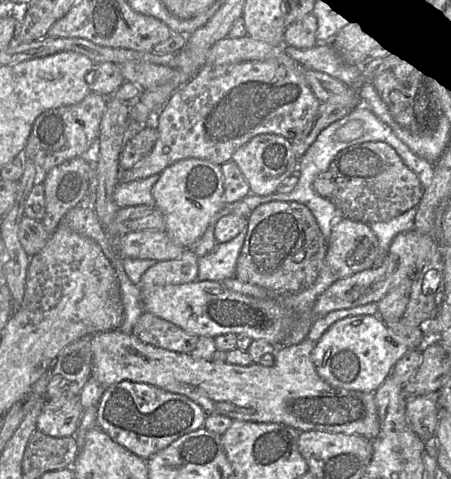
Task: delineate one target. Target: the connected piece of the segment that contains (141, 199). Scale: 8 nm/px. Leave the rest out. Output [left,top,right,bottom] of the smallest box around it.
[114,174,160,208]

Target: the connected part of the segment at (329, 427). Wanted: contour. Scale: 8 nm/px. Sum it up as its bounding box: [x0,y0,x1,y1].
[90,330,380,439]

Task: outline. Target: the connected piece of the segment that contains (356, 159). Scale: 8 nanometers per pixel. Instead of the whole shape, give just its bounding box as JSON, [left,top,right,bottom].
[328,142,425,224]

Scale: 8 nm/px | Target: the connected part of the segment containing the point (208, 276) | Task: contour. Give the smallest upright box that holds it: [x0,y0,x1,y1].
[197,225,247,283]

